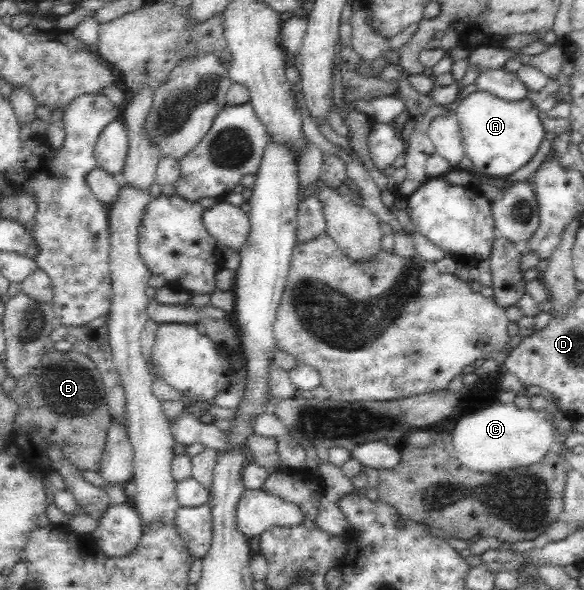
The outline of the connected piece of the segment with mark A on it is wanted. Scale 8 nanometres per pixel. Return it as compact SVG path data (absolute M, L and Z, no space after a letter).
M478 89L463 98L456 110L456 118L465 155L473 162L473 169L482 175L506 178L523 167L535 155L546 132L537 117L538 112L527 97L523 101L503 101Z

